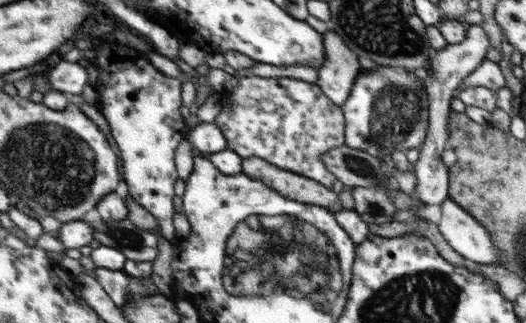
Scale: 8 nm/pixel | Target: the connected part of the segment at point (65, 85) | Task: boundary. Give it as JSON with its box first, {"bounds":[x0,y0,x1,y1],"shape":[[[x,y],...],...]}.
{"bounds":[49,60,90,94],"shape":[[[61,60],[49,74],[52,90],[64,93],[82,94],[90,85],[90,75],[86,63]]]}

